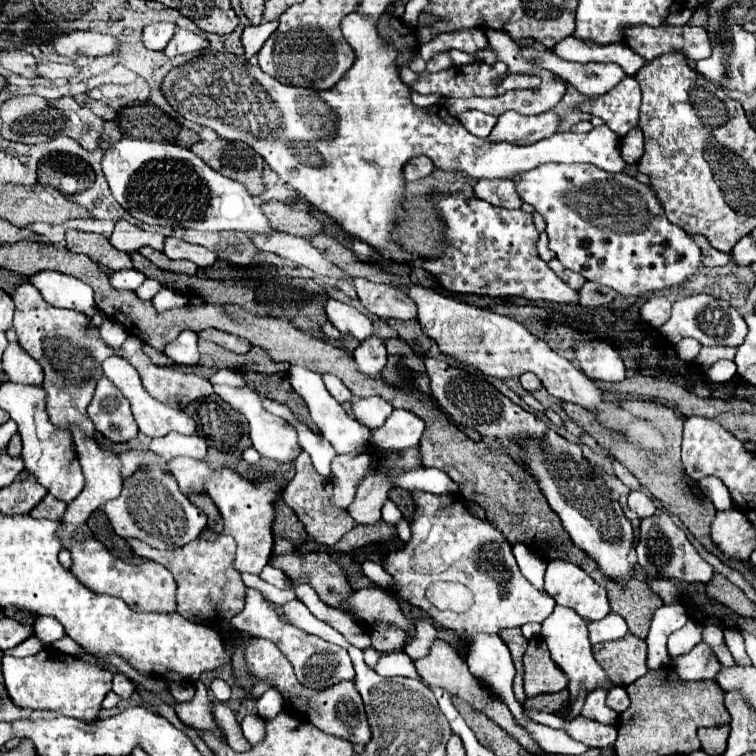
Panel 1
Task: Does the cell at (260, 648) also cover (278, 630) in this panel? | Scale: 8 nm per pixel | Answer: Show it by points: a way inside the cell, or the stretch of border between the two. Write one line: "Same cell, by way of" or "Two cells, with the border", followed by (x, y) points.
Two cells, with the border (250, 637), (261, 637), (271, 640), (289, 659), (289, 662), (293, 665), (295, 676), (305, 686), (312, 689), (323, 689), (339, 682)

